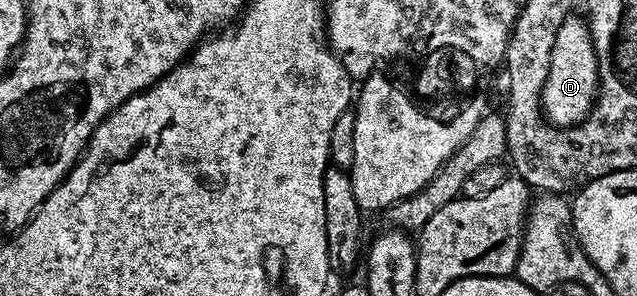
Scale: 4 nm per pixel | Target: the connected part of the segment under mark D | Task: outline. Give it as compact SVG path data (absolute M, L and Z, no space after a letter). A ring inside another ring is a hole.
M581 17L564 19L557 30L555 45L551 49L551 65L547 73L547 81L541 90L541 109L554 127L575 127L589 116L589 110L597 99L597 54L593 48L593 38L589 32L588 22Z

